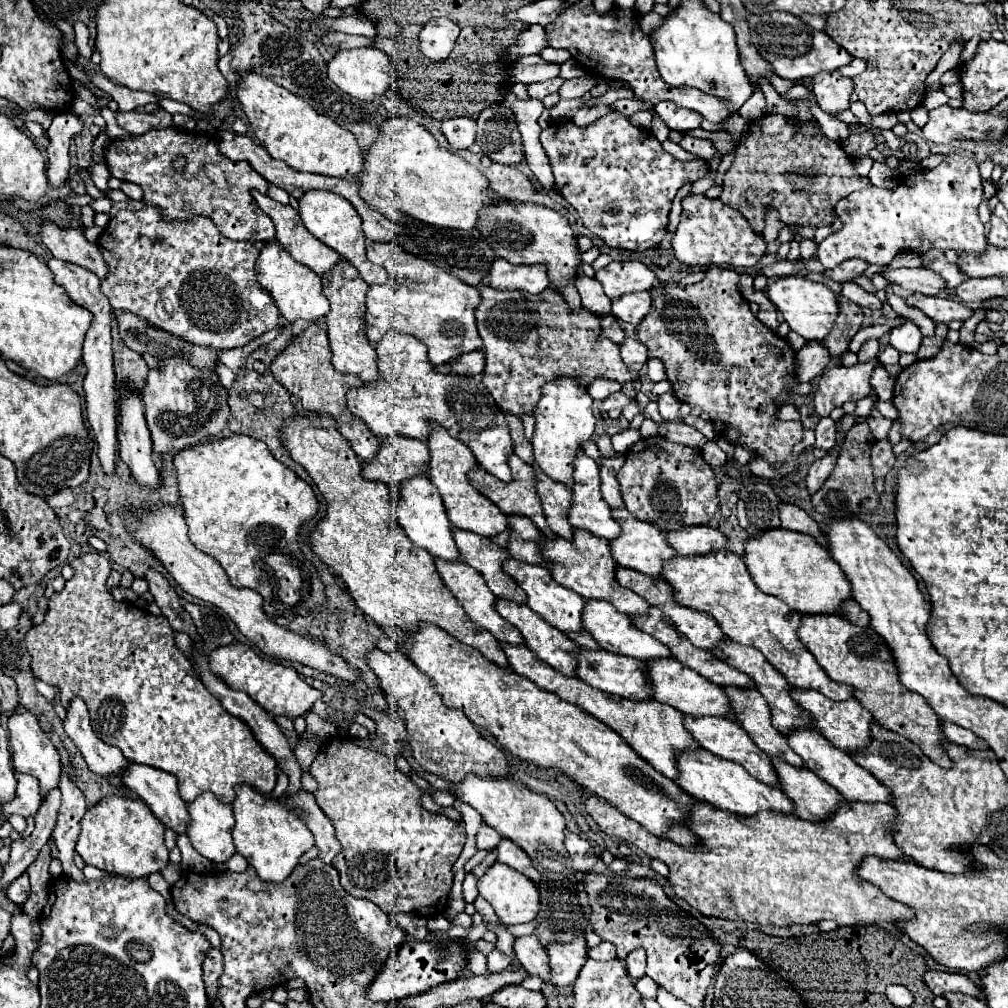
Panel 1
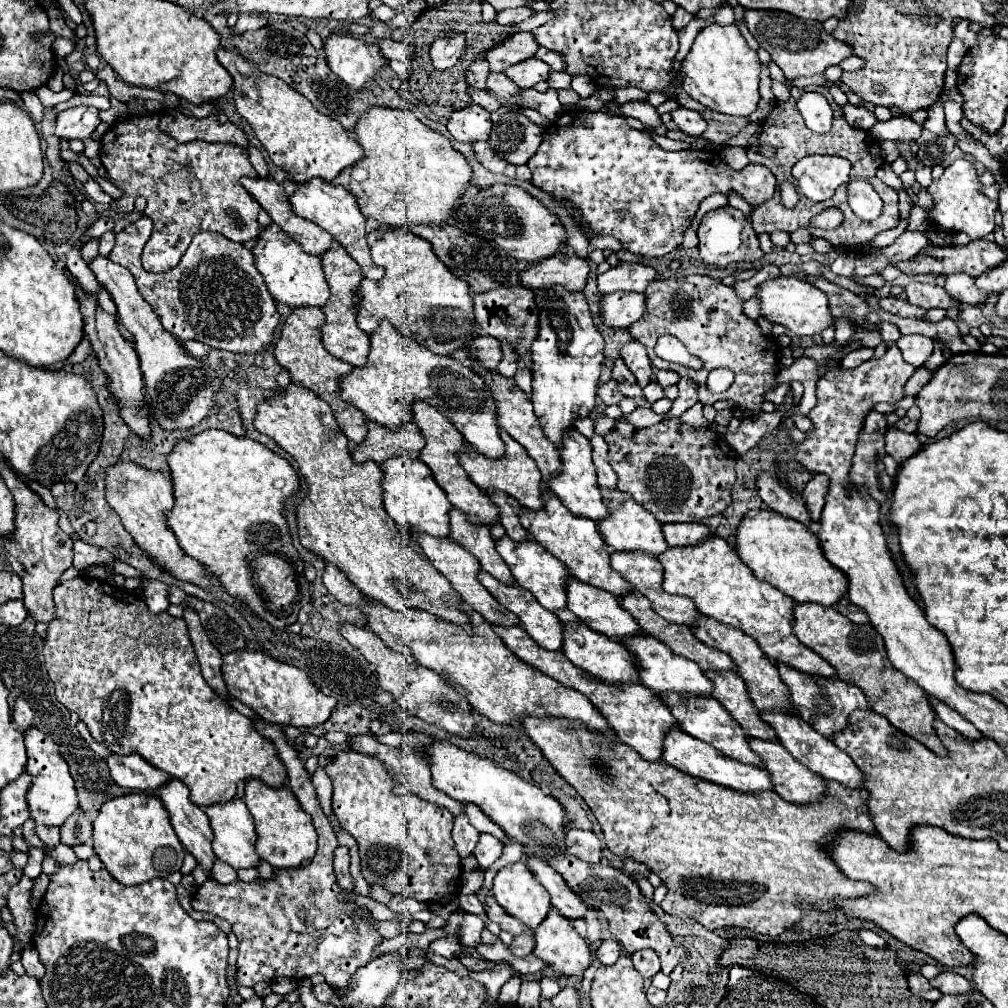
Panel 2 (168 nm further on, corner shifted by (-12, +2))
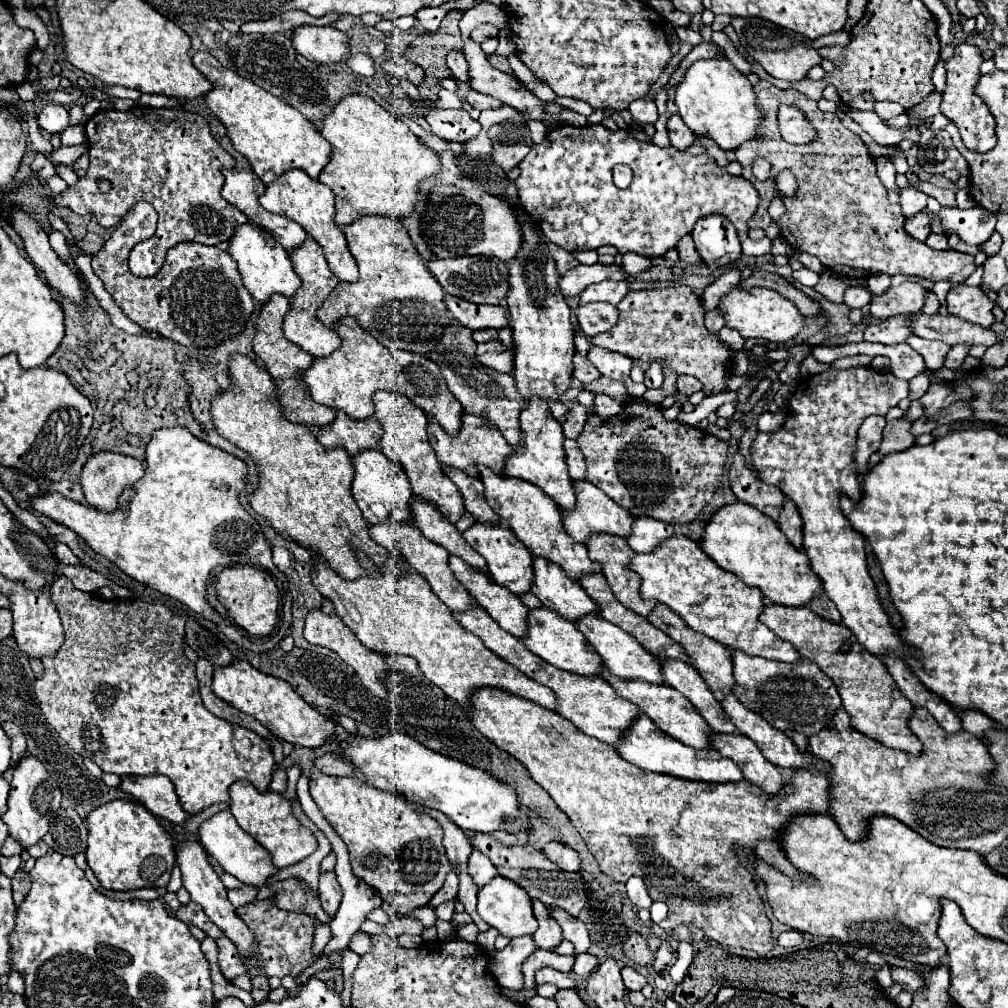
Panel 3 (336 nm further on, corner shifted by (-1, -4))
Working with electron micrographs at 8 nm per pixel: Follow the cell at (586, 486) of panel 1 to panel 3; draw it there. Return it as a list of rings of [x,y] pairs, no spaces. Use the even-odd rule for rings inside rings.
[[[533,395],[525,401],[521,413],[519,413],[519,423],[523,431],[523,445],[525,449],[513,451],[513,455],[507,457],[503,473],[511,477],[521,477],[537,487],[541,487],[561,509],[571,509],[575,505],[573,497],[573,483],[571,477],[567,475],[567,463],[563,461],[563,429],[559,421],[551,415],[547,403]]]

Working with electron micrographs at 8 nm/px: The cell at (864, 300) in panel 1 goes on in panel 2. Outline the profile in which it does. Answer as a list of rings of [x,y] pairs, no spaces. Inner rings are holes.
[[[880,297],[878,299],[880,307],[898,315],[898,317],[912,317],[912,319],[920,319],[926,311],[924,309],[916,309],[914,305],[910,305],[908,301],[902,301],[898,297]]]

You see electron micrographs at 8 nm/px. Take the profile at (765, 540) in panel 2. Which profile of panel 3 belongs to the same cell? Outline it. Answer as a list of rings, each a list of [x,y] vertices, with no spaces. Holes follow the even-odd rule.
[[[743,501],[723,505],[711,515],[701,537],[701,549],[721,569],[735,573],[747,585],[759,587],[763,597],[777,605],[807,605],[807,599],[811,599],[811,595],[821,587],[805,553],[795,551],[795,547],[787,543],[787,537],[771,517]]]

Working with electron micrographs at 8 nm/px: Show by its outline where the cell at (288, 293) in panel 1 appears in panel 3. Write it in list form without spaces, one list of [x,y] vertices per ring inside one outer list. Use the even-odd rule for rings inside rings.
[[[253,223],[237,225],[233,231],[233,237],[229,239],[227,253],[237,261],[241,281],[253,299],[267,301],[273,293],[281,293],[285,297],[295,295],[295,291],[299,287],[299,277],[295,275],[295,271],[291,267],[289,253],[275,241],[275,237],[271,233],[263,231],[261,227],[253,225]]]

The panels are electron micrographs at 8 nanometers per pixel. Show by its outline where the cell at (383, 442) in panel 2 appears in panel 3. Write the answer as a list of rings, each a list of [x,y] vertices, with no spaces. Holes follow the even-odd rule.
[[[337,411],[333,423],[315,427],[313,435],[323,447],[343,447],[351,457],[355,457],[363,449],[379,447],[381,427],[373,417],[359,421]]]

